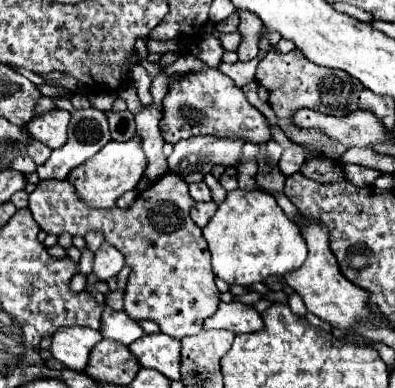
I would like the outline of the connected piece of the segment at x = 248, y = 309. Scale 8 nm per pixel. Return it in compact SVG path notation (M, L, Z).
M239 301L221 303L217 313L207 319L205 329L229 329L233 333L257 333L263 329L263 319L253 305Z

